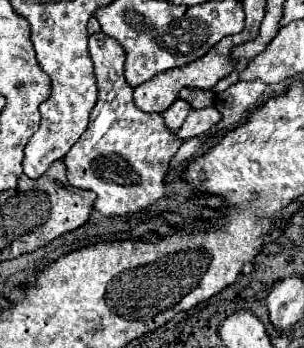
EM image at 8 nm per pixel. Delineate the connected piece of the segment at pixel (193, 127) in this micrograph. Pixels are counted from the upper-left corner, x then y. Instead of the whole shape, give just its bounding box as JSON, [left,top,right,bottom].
[176,106,222,140]

